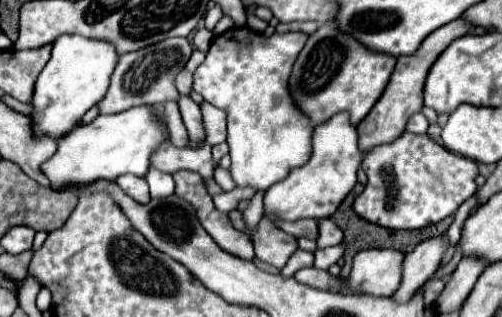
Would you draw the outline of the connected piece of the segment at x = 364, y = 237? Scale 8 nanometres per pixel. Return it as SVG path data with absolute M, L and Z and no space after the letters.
M357 184L357 186L353 188L353 192L343 200L343 204L339 206L339 210L331 216L331 220L343 230L345 242L347 242L347 250L345 250L345 254L343 254L345 264L343 264L343 268L341 268L343 272L341 272L339 278L347 278L347 276L349 276L351 260L353 260L353 256L355 256L359 250L367 250L367 248L395 248L395 250L401 250L401 252L411 252L411 250L413 250L413 244L419 244L419 242L423 242L423 240L427 240L427 238L433 238L433 236L443 236L445 230L447 230L447 228L451 226L451 222L453 222L453 216L449 216L449 218L445 218L445 220L441 220L441 222L437 222L437 224L433 224L433 226L427 226L427 228L423 228L423 230L389 230L389 228L377 226L377 224L367 222L367 220L363 220L361 216L357 216L355 210L353 210L353 204L351 204L351 202L359 196L361 190L363 190L363 186Z

